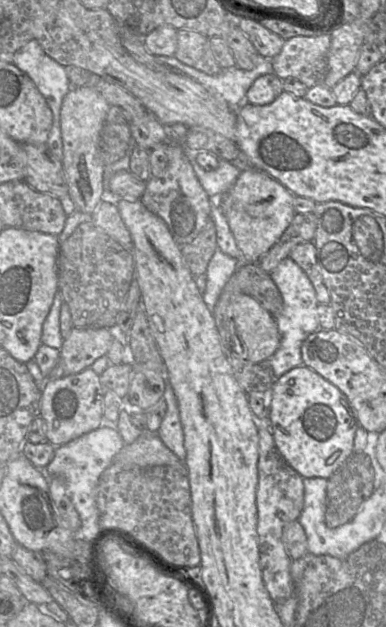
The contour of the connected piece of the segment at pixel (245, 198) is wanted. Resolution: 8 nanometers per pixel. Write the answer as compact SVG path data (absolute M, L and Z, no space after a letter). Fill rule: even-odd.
M258 170L241 171L225 199L228 224L247 262L256 262L280 239L295 215L292 193Z

